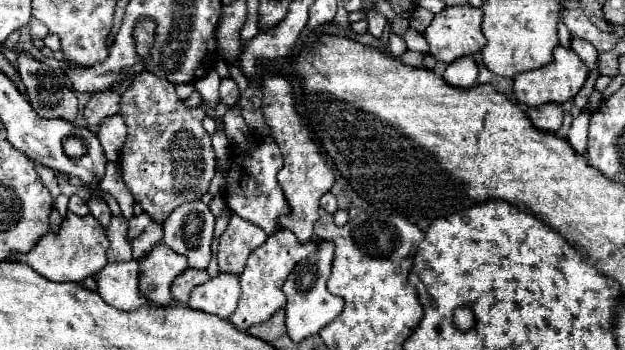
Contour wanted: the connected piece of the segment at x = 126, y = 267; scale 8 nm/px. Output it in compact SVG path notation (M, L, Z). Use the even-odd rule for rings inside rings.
M108 262L98 274L94 274L98 294L114 308L134 310L150 304L138 292L138 262Z

